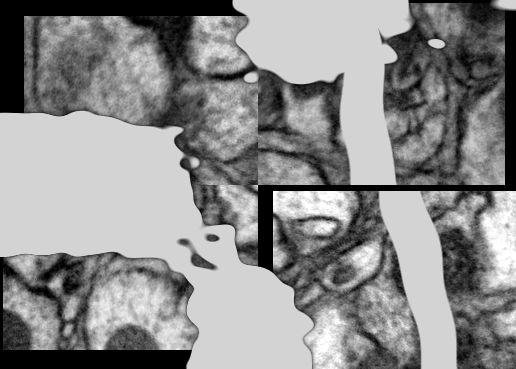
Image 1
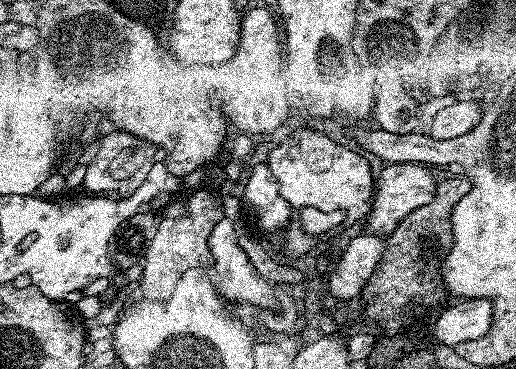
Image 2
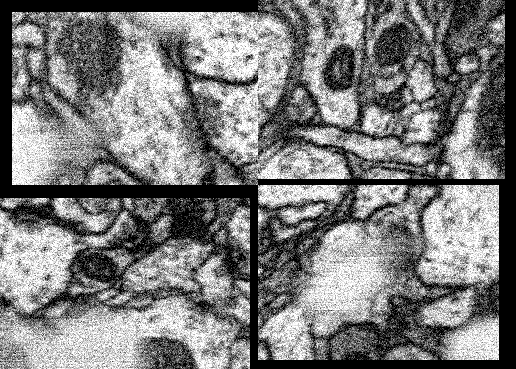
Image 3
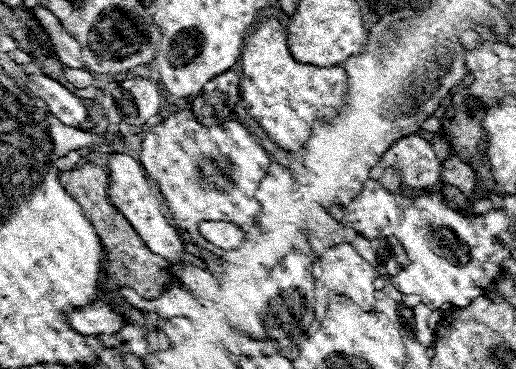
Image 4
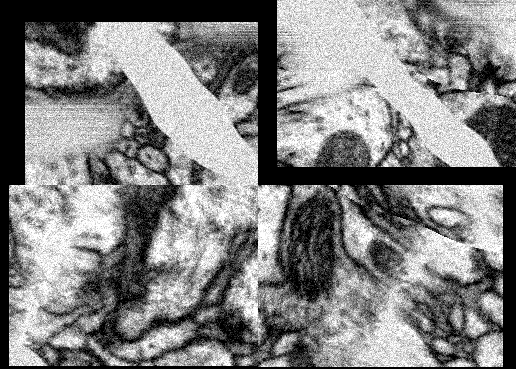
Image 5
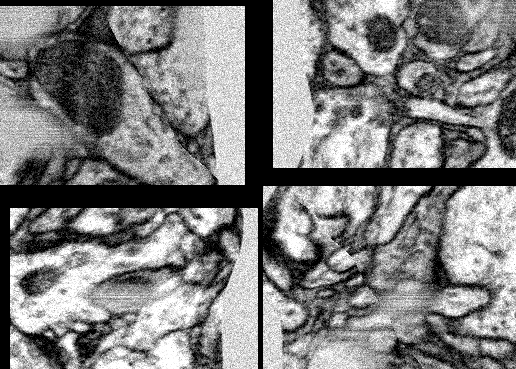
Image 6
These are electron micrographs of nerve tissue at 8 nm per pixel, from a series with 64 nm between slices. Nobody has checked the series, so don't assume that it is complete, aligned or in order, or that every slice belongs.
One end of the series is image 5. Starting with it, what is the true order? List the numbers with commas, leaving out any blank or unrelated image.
5, 1, 3, 2, 6, 4

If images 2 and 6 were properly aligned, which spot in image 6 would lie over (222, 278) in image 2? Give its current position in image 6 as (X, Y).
(209, 332)

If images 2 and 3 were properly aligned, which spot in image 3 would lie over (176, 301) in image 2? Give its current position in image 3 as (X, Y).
(149, 315)

